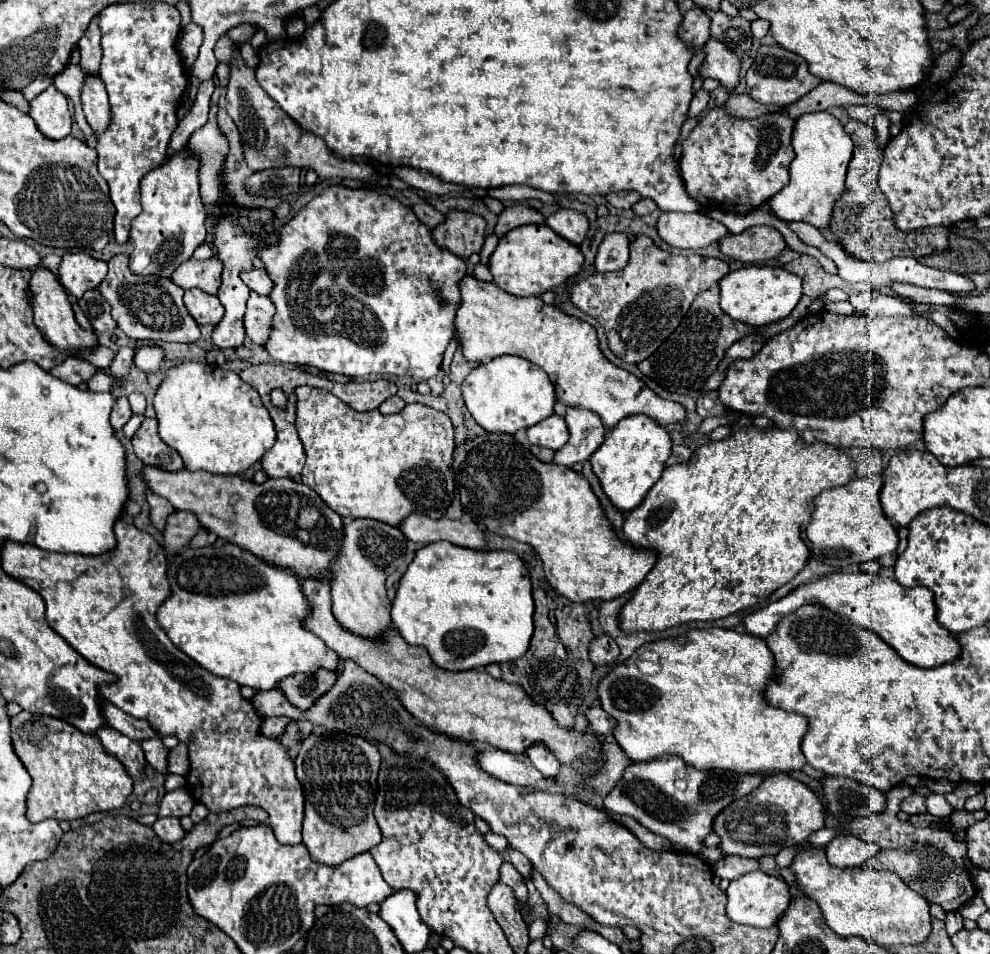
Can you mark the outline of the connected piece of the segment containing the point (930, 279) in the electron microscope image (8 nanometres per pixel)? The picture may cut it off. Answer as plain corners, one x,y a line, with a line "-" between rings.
790,222
790,228
798,234
798,238
802,242
806,242
808,246
814,246
818,248
824,256
828,256
830,260
836,262
838,270
840,270
840,278
844,278
846,282
866,282
870,284
872,288
882,288
886,284
892,284
892,282
908,282
908,284
914,284
914,286
924,286
924,288
938,288
938,290
944,290
944,292
950,292
950,294
970,294
974,290
974,284
970,278
962,276
962,274
954,274
954,272
946,272
946,270
934,270
934,268
928,268
928,266
922,266
916,258
892,258
884,264
876,264
876,262
864,262
864,260
858,260
854,258
852,254
848,254
844,250
842,244
838,242
832,242
832,240
826,240
814,226
810,224
804,224
804,222

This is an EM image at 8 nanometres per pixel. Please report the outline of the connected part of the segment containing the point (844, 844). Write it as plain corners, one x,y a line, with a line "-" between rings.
840,834
826,846
828,862
836,868
856,868
862,866
870,854
876,854
878,848
874,844
866,844
860,838
852,838
850,834

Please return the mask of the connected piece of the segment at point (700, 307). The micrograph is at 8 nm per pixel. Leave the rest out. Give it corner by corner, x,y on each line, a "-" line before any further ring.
718,284
698,294
698,298
692,302
690,310
682,318
678,330
662,342
662,346
644,362
638,364
638,370
648,376
650,380
658,382
664,390
676,392
676,394
692,394
698,392
708,376
718,368
720,360
724,358
726,350
740,338
750,334
762,334
760,330
754,330
742,322
734,322
728,314
722,314
722,308
718,306

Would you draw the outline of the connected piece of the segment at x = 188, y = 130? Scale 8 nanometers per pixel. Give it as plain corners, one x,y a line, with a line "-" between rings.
206,80
206,82
200,82
198,86
198,94
196,94
196,102
190,110
190,114
178,122
178,128
176,132
172,134
172,140
170,140
170,150
168,150
168,156
176,154
190,138
190,134
194,134
194,130
202,128
208,120
208,108
210,108
210,96
214,92
214,82
212,80

